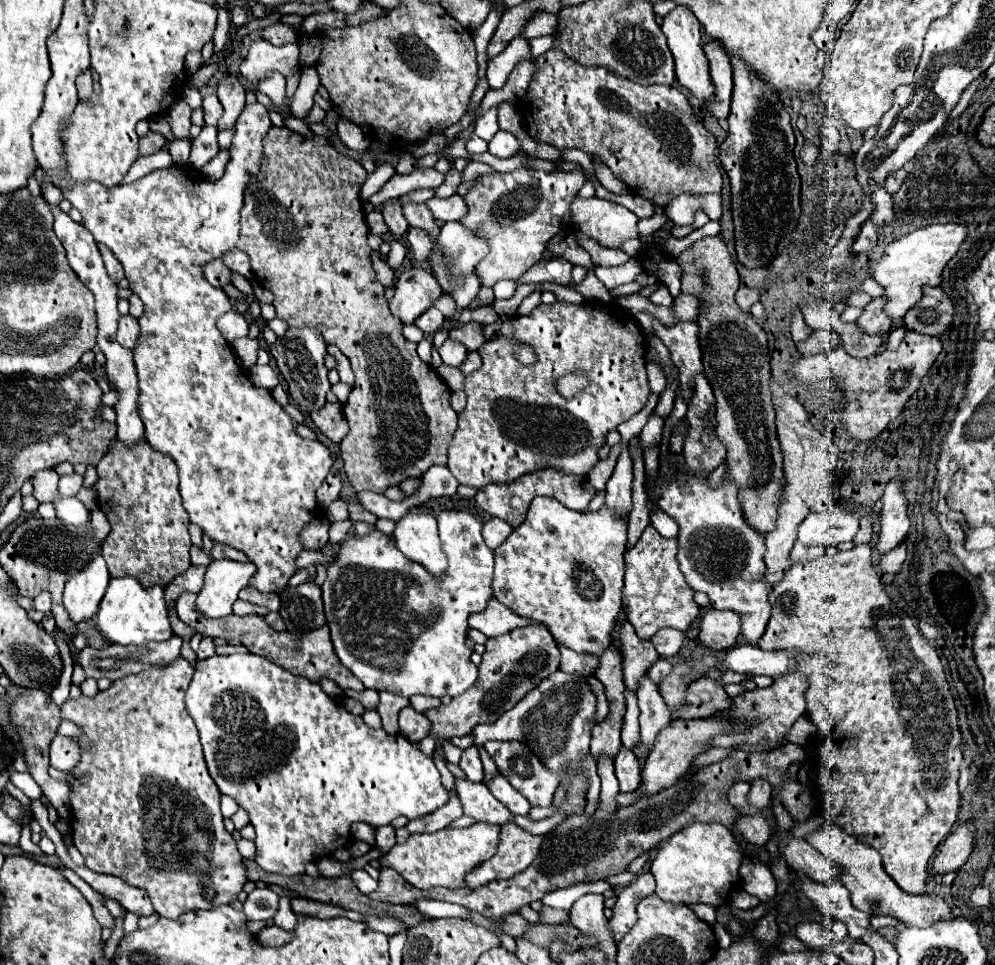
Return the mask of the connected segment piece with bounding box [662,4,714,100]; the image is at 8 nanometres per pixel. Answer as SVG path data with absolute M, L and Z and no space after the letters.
M678 4L674 10L668 12L668 16L664 16L662 22L662 32L668 38L668 48L674 56L676 62L676 78L682 86L686 86L688 90L692 90L692 94L698 100L708 100L714 96L714 86L708 74L708 60L704 56L702 44L700 44L700 22L694 16L694 12L690 8L686 8L684 4Z

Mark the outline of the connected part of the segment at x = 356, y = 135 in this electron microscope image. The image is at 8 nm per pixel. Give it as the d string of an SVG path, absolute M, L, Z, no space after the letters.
M338 118L337 130L342 142L353 150L363 152L370 146L360 128L346 118Z

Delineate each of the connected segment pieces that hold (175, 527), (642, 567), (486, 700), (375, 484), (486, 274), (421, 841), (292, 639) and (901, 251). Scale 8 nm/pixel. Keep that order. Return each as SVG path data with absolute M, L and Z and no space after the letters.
M114 440L110 452L102 456L98 462L98 482L94 484L98 490L98 502L104 514L110 520L112 532L106 536L102 544L102 556L108 564L112 576L140 576L142 584L162 584L166 586L170 580L186 572L190 564L190 520L182 506L182 498L178 492L178 466L172 456L166 456L154 450L148 440L140 440L134 446L126 446L122 440Z
M652 524L642 532L640 540L624 554L626 578L624 578L624 588L622 588L622 610L626 612L628 622L636 628L636 634L644 640L652 638L660 628L688 630L692 620L698 618L698 614L700 614L700 608L694 602L694 590L686 584L676 554L678 554L678 540L676 538L664 538Z
M526 626L516 628L516 632L508 632L496 638L488 638L486 652L482 654L482 664L478 666L478 680L474 686L450 700L450 704L442 704L436 712L424 712L432 722L430 736L436 740L436 752L446 760L442 744L452 740L454 736L466 736L478 724L492 724L504 712L514 708L528 692L532 692L542 680L554 674L560 666L560 650L550 632L542 626Z
M272 126L268 130L268 134L264 136L262 140L264 144L264 156L262 156L262 164L260 164L260 172L256 174L256 178L246 186L244 190L244 208L242 208L242 220L240 220L240 240L236 242L236 248L246 252L248 258L250 258L250 266L252 266L252 272L258 280L258 284L266 290L270 290L274 294L274 308L276 308L276 316L286 320L290 328L294 326L314 326L316 330L322 332L324 340L328 344L334 344L342 350L342 354L348 356L350 364L352 364L352 370L354 370L354 376L356 376L356 384L344 404L344 414L346 414L346 420L350 424L350 432L348 436L340 442L340 450L342 450L342 460L344 460L344 470L350 478L350 484L354 488L354 492L362 492L362 490L372 490L372 492L384 492L386 488L390 486L396 486L400 482L404 482L406 478L420 478L430 466L436 466L436 464L446 464L446 450L448 450L448 444L452 440L452 434L456 430L456 420L458 420L458 414L450 408L450 388L446 386L446 382L442 382L438 378L436 372L432 372L432 368L428 364L424 364L418 354L416 354L416 344L414 342L408 342L404 336L402 336L402 324L400 322L392 322L392 314L388 310L388 300L384 296L384 286L378 282L376 278L376 272L372 268L372 260L370 260L370 254L372 250L368 250L368 244L366 244L366 236L368 236L368 224L366 224L366 216L364 216L364 206L362 206L362 200L360 200L360 186L362 182L366 180L366 170L362 168L360 162L348 158L348 156L342 156L340 152L336 152L336 148L328 142L328 138L324 136L314 136L314 138L306 138L302 134L296 134L288 128L276 128Z
M516 168L512 172L478 176L464 196L468 212L460 218L460 224L490 244L490 252L476 266L480 284L492 288L504 278L518 280L528 268L542 260L550 238L572 230L570 204L584 182L586 174L582 170L542 172Z
M476 822L468 828L444 828L434 834L412 834L404 844L396 844L386 856L379 859L381 866L394 868L404 876L414 888L428 890L434 886L444 888L462 888L464 874L470 868L476 868L482 860L494 856L498 846L500 828L486 822Z
M182 592L176 600L176 610L178 610L178 616L184 624L188 624L190 628L194 628L198 634L202 636L210 636L210 638L226 638L226 640L240 640L244 646L250 648L250 652L258 654L258 656L264 656L268 658L270 662L286 668L288 672L296 674L296 676L302 676L302 678L308 678L312 682L318 682L320 678L330 678L334 680L338 686L342 689L352 689L356 692L364 692L366 688L362 686L362 682L346 668L340 664L338 656L334 654L332 650L332 642L330 642L330 632L328 632L328 626L322 626L322 628L316 628L314 632L308 632L306 636L292 636L290 632L274 632L262 616L226 616L226 618L211 619L206 618L203 615L196 612L194 608L194 600L196 600L196 594L194 592Z
M932 224L918 228L894 242L890 242L880 256L880 260L868 264L870 278L884 288L884 312L892 320L902 320L902 316L922 298L922 286L938 286L940 274L946 262L958 252L962 240L966 238L966 228L960 224Z

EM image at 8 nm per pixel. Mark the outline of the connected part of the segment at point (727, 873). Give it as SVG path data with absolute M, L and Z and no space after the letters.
M694 822L660 844L652 858L650 872L656 878L656 894L674 904L704 902L722 906L728 902L730 890L738 884L742 852L732 832L720 822Z

